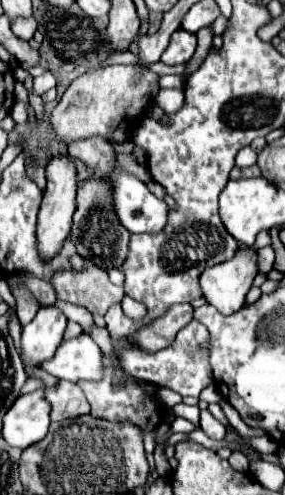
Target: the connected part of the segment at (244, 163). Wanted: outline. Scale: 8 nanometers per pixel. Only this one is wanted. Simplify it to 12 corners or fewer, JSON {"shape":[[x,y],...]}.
{"shape":[[251,147],[237,153],[237,165],[249,167],[257,163],[257,153]]}

